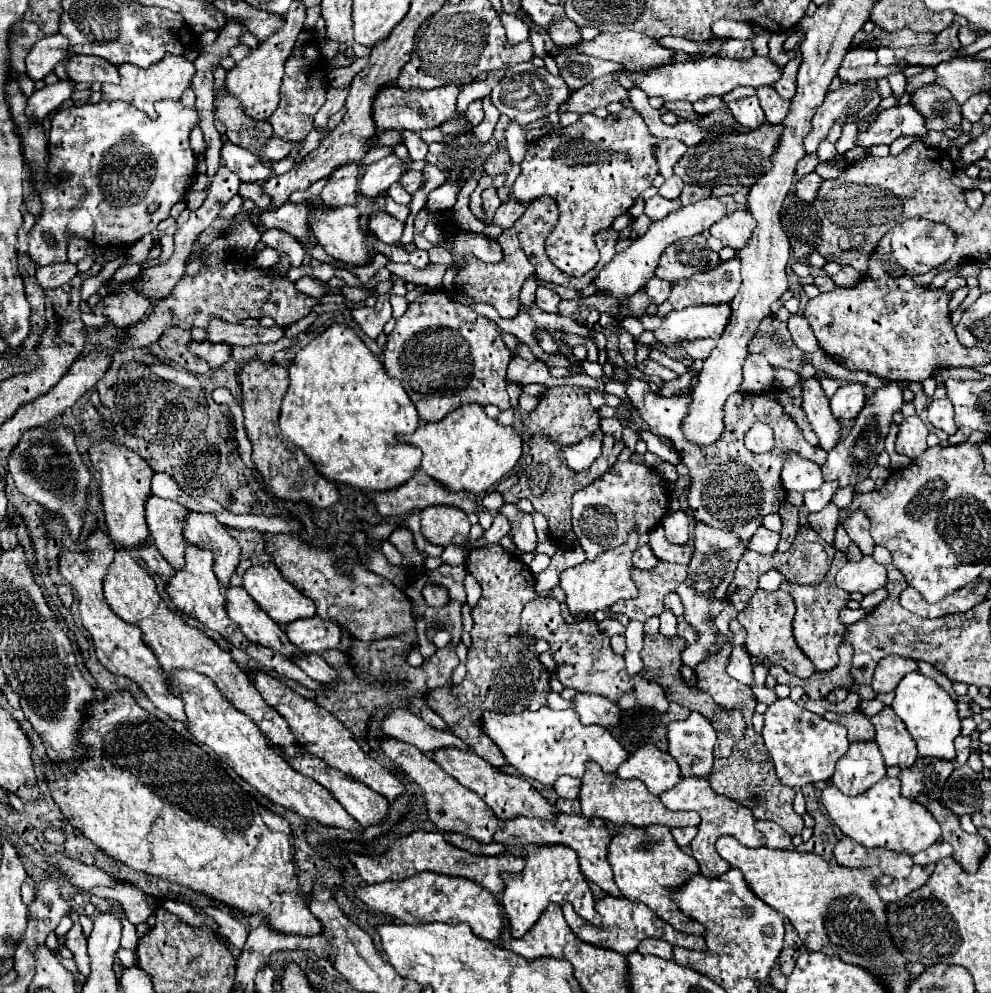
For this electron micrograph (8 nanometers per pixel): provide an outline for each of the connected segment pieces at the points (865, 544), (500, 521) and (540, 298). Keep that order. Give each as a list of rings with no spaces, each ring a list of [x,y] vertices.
[[[855,509],[855,511],[849,511],[845,521],[841,523],[845,527],[845,531],[849,533],[851,541],[859,545],[859,549],[867,555],[873,553],[873,539],[869,535],[869,517],[861,511],[861,509]]]
[[[495,515],[491,529],[483,533],[483,539],[487,541],[487,545],[493,545],[493,543],[499,543],[507,533],[509,533],[509,521],[501,515]]]
[[[537,285],[537,307],[541,311],[547,311],[547,313],[557,313],[557,303],[559,303],[559,295],[549,289],[549,287],[543,287],[543,285]]]

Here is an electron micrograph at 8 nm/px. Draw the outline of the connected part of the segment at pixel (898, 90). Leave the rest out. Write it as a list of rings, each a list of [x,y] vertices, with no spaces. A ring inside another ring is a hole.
[[[892,73],[887,76],[887,80],[893,94],[901,98],[905,93],[906,77],[902,73]]]

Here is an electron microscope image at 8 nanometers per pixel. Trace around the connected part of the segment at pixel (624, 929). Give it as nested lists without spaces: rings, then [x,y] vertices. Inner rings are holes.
[[[605,895],[599,899],[599,911],[601,911],[601,917],[603,917],[603,925],[601,927],[593,927],[591,923],[585,923],[585,919],[581,919],[575,911],[573,911],[573,905],[571,903],[563,903],[561,905],[563,909],[563,915],[565,915],[565,921],[567,925],[571,927],[571,931],[585,943],[591,943],[591,945],[597,945],[597,947],[603,947],[603,949],[613,949],[621,955],[625,953],[631,953],[633,949],[637,949],[639,941],[645,939],[645,937],[653,937],[653,939],[663,939],[663,941],[669,941],[671,945],[677,945],[677,947],[685,947],[685,949],[695,949],[695,951],[705,951],[705,943],[703,943],[703,937],[695,937],[695,935],[681,935],[681,931],[669,927],[669,923],[665,923],[663,919],[659,919],[657,915],[653,915],[653,911],[649,911],[649,907],[645,907],[643,903],[633,903],[631,899],[625,899],[623,895],[621,897],[611,897],[611,895]]]

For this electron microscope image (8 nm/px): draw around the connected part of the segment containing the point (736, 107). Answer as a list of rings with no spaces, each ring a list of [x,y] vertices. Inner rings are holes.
[[[755,95],[753,97],[745,97],[745,99],[731,101],[729,103],[729,109],[735,115],[737,123],[743,125],[743,127],[747,127],[747,129],[755,129],[761,123],[765,123],[763,109],[759,107],[759,99]]]

